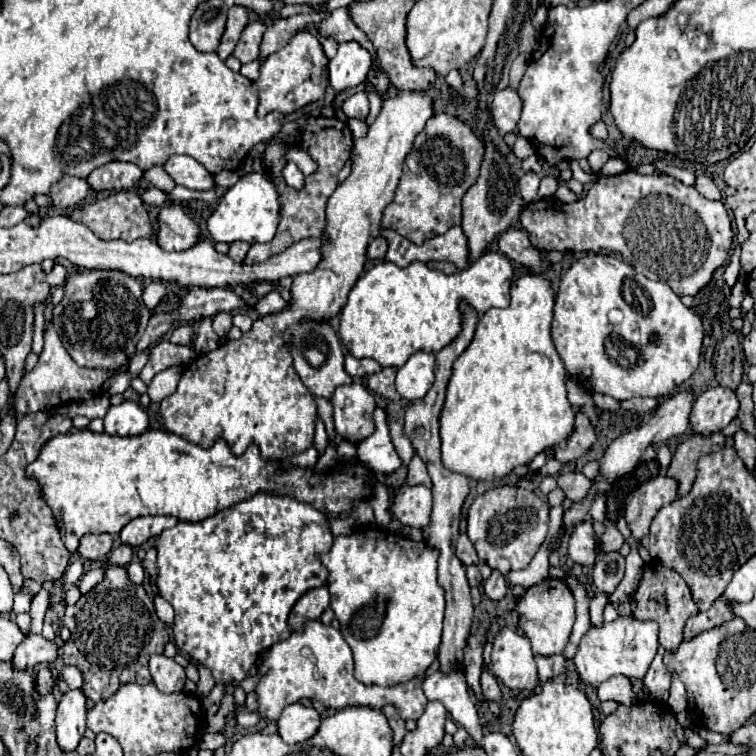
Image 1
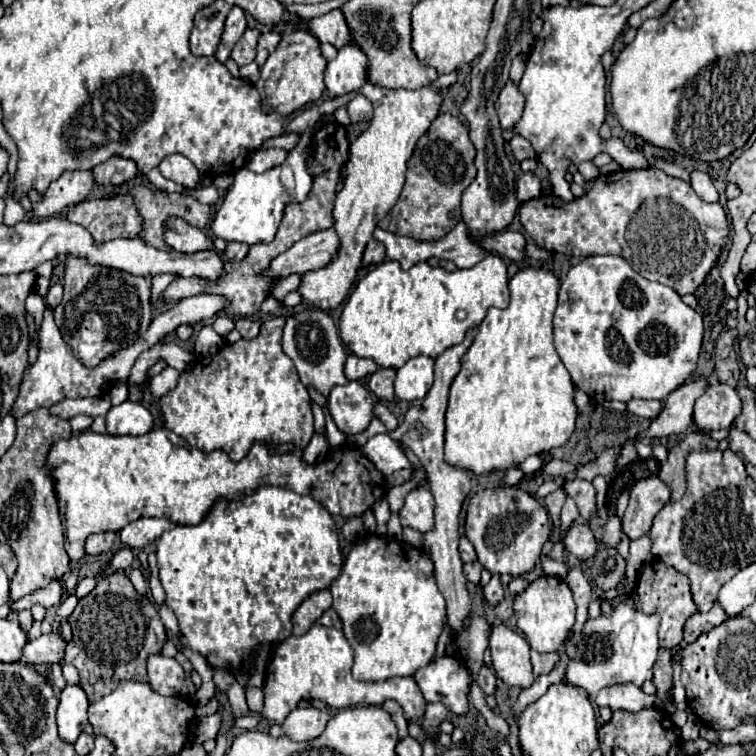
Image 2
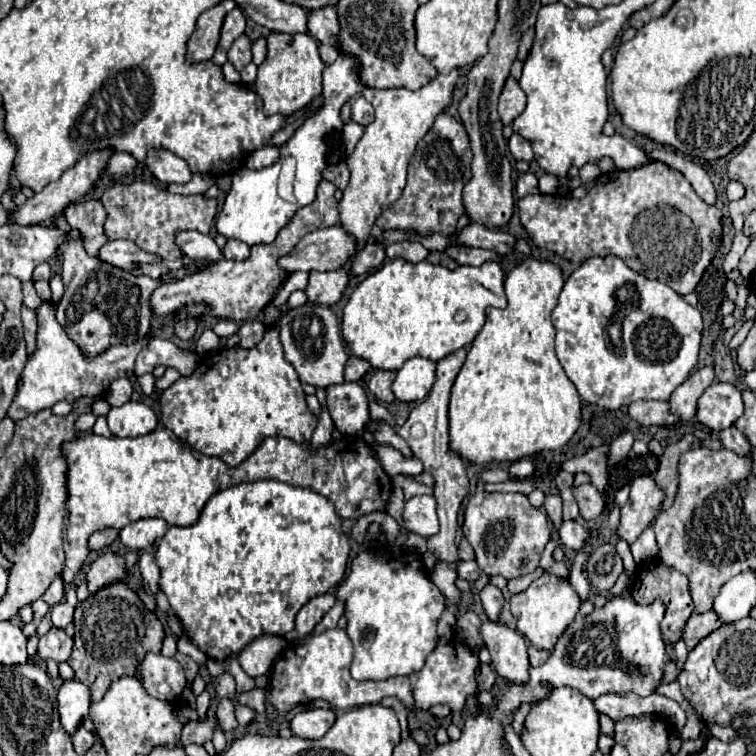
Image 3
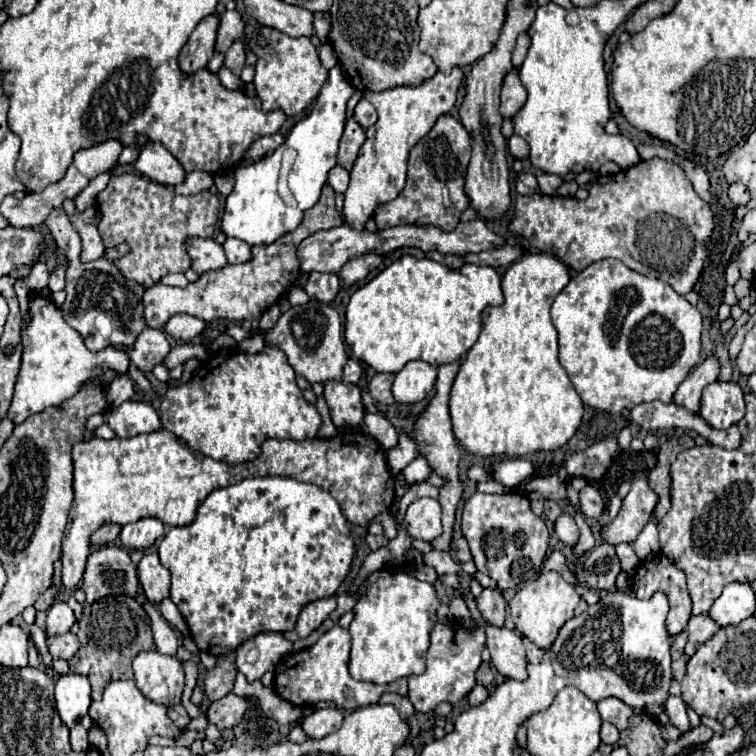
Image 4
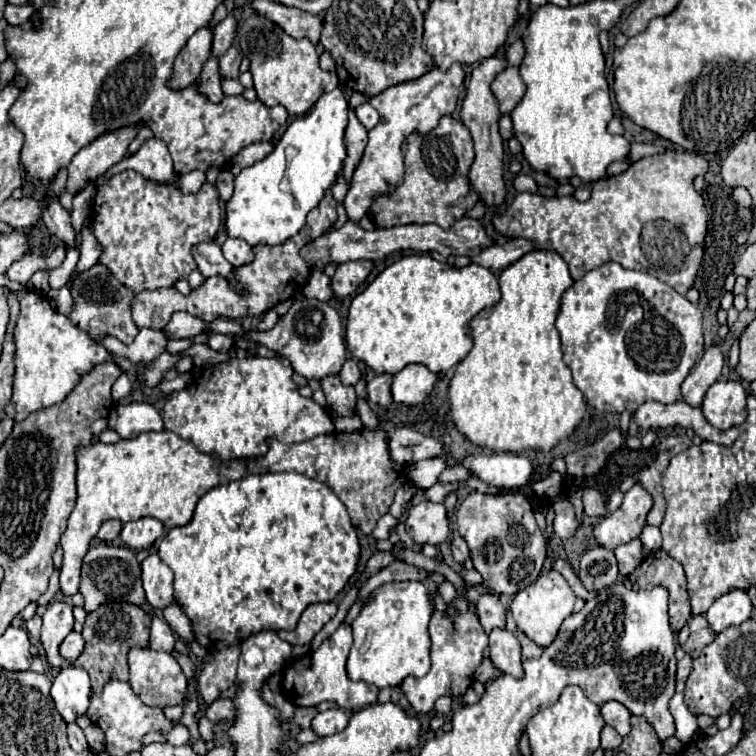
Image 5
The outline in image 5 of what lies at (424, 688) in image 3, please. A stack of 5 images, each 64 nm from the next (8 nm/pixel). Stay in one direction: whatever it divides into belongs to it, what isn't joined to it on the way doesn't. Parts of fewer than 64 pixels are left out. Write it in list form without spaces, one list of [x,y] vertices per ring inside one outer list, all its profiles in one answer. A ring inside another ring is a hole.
[[[458,596],[456,604],[448,606],[444,614],[434,610],[430,620],[430,638],[432,638],[430,672],[424,678],[406,678],[400,686],[418,714],[428,714],[430,710],[434,710],[434,702],[440,696],[450,698],[464,696],[464,692],[474,680],[474,670],[482,662],[482,652],[488,646],[488,634],[484,634],[480,620],[474,614],[470,614],[468,604],[462,596]]]

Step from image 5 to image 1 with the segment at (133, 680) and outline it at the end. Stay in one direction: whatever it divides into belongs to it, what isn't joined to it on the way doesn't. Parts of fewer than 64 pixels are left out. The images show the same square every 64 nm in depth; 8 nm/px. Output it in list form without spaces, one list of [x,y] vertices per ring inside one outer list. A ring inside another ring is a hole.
[[[164,654],[150,658],[150,674],[152,674],[152,680],[158,686],[158,690],[164,694],[184,690],[184,684],[186,684],[184,668]]]

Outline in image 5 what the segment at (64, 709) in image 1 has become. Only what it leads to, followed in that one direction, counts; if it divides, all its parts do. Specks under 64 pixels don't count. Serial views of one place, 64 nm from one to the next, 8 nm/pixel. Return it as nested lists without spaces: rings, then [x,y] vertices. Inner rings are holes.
[[[66,664],[52,684],[52,700],[66,722],[86,714],[90,700],[90,678],[82,668]]]

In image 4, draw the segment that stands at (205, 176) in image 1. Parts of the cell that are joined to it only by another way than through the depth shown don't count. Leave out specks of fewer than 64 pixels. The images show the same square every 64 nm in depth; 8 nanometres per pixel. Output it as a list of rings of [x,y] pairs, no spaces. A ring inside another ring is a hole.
[[[148,142],[142,148],[138,160],[134,162],[134,168],[164,186],[180,184],[186,178],[186,172],[184,168],[180,168],[180,162],[158,142]]]

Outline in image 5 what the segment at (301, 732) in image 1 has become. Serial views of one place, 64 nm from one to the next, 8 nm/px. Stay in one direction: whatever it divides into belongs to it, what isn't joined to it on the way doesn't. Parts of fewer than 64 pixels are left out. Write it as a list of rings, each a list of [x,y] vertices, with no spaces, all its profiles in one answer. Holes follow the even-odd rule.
[[[330,708],[326,712],[318,712],[312,720],[312,730],[318,734],[318,736],[330,736],[330,734],[336,734],[336,732],[342,732],[348,724],[350,716],[342,710],[342,708]]]

